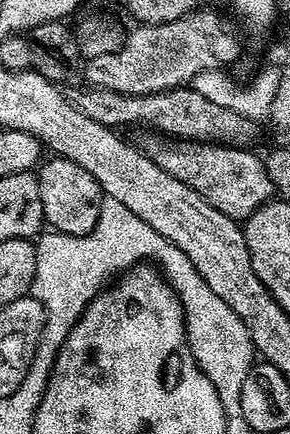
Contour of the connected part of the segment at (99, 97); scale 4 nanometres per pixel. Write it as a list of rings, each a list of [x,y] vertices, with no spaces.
[[[189,84],[178,86],[175,90],[161,90],[158,94],[120,94],[98,86],[84,89],[73,86],[67,90],[69,102],[79,112],[83,112],[83,116],[91,116],[91,120],[110,128],[122,128],[121,126],[127,126],[131,122],[139,122],[145,126],[155,126],[167,133],[164,135],[174,136],[179,140],[216,140],[238,148],[248,147],[253,144],[249,142],[257,138],[259,123],[231,108],[211,104],[207,96],[203,96]]]

